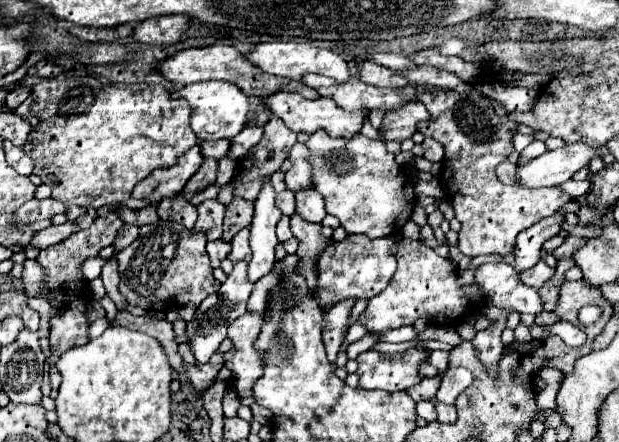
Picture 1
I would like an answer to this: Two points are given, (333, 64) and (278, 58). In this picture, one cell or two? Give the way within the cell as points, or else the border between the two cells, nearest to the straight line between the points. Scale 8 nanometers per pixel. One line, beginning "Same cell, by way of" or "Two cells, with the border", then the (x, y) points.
Same cell, by way of (290, 60)

